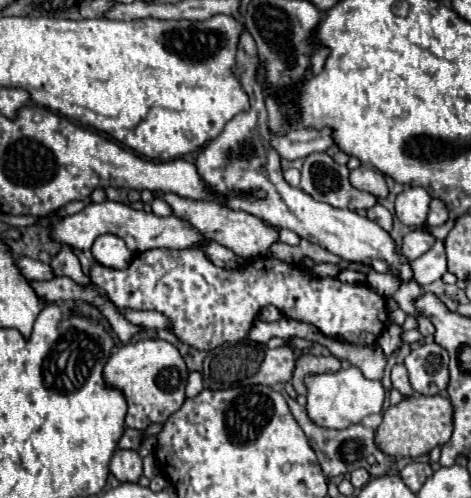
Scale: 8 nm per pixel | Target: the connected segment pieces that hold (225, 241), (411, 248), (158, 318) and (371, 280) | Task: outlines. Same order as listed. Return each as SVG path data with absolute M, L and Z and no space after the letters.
M164 194L162 196L166 204L172 208L172 214L184 222L188 222L194 230L198 230L206 240L218 242L224 248L230 248L236 256L244 260L256 260L256 256L266 256L268 248L278 240L278 230L274 226L268 226L260 218L242 212L232 210L220 202L202 202L202 200L190 200L180 198L176 194Z
M412 230L412 232L408 232L404 236L404 244L402 244L400 250L404 252L404 256L414 260L414 258L420 258L422 254L426 254L432 248L434 242L436 242L436 238L430 232L426 232L426 230Z
M118 308L118 312L128 322L132 322L136 326L146 326L146 328L156 328L156 330L170 330L168 318L160 312L138 312L138 310L126 310L126 308Z
M370 272L368 278L366 278L368 286L376 292L380 292L380 296L384 298L390 298L400 284L396 284L396 280L392 280L392 276L384 276L384 274L376 274L376 272Z

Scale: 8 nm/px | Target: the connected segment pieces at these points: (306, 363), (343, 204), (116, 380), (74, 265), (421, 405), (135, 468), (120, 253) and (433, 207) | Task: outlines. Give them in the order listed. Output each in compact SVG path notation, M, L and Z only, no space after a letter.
M302 354L296 360L296 370L292 376L292 386L300 396L306 396L306 384L304 378L312 374L326 374L326 372L338 372L340 370L340 360L334 356L312 356L312 354Z
M316 152L304 160L300 188L318 202L364 214L376 204L376 198L370 192L356 190L348 176L350 170L336 164L330 154Z
M146 338L118 348L104 366L104 380L126 394L126 426L146 430L150 424L164 424L164 420L186 400L188 368L170 342Z
M62 246L60 254L56 254L50 260L50 268L52 268L54 276L68 276L80 286L92 286L92 280L82 272L78 258L72 254L72 250L68 246Z
M422 396L404 398L400 404L390 406L384 412L384 420L376 430L376 446L388 456L416 458L428 454L436 446L444 446L452 436L454 406L450 398L444 396Z
M116 450L110 460L110 472L120 482L138 482L142 476L142 458L134 450Z
M114 234L98 236L92 244L92 254L94 254L96 262L100 262L108 268L118 268L118 270L126 268L134 258L134 254L128 250L124 240Z
M432 200L430 202L430 212L428 212L428 226L442 226L448 220L448 210L442 200Z

